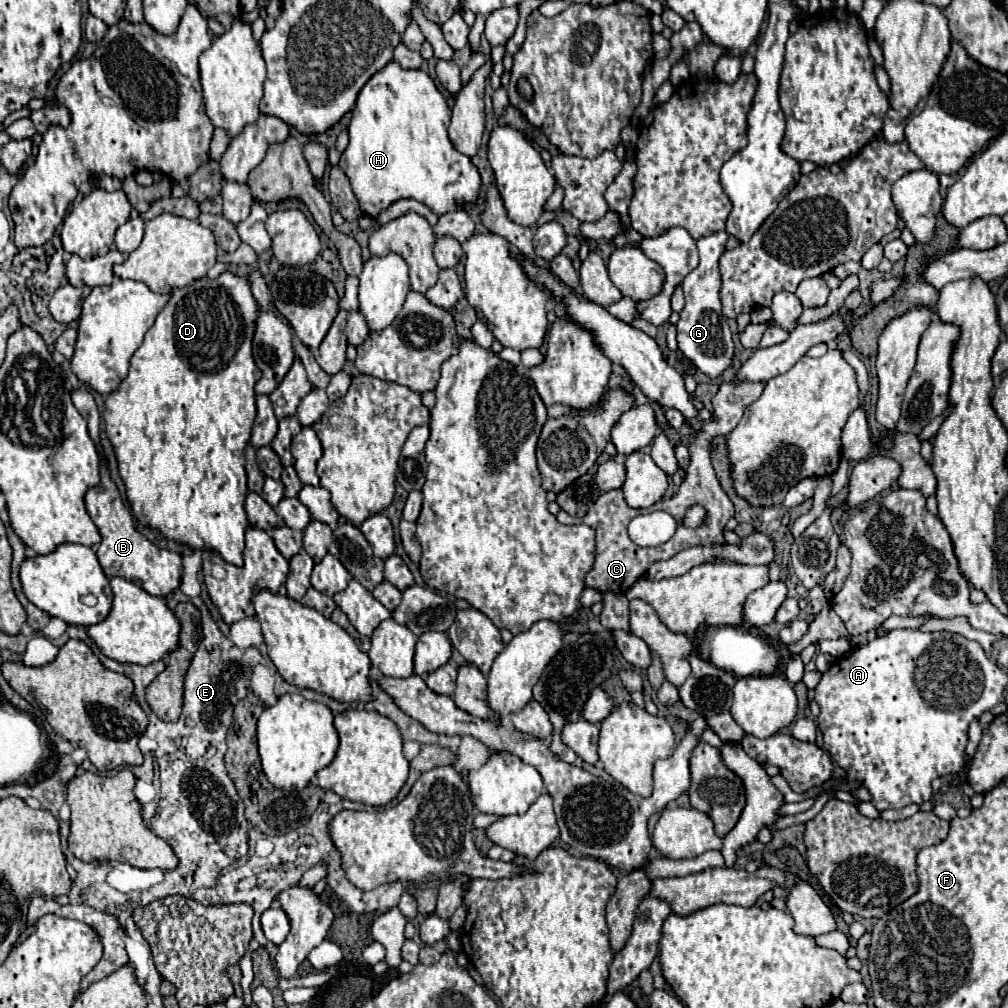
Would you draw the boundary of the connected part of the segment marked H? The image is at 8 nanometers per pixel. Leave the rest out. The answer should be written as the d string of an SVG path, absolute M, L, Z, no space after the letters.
M390 62L372 76L372 80L368 80L352 108L352 120L348 126L350 144L340 158L340 168L344 168L364 214L376 218L384 208L400 198L414 198L438 216L444 212L464 210L476 202L480 192L480 174L470 158L458 152L448 140L448 124L450 108L434 86L434 80L424 70L404 70L396 62Z

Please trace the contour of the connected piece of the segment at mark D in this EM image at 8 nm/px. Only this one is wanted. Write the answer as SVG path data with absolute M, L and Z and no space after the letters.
M230 272L220 274L216 280L210 280L208 276L192 282L190 286L178 290L174 288L170 294L170 302L166 308L156 316L154 326L146 332L144 342L140 348L134 352L130 360L130 372L122 380L120 388L112 392L106 398L106 410L104 410L104 422L106 422L106 434L108 440L114 448L116 460L118 460L118 474L124 480L126 486L126 498L130 502L130 508L136 516L136 520L142 526L150 526L152 530L158 530L164 538L186 544L194 550L210 550L222 556L228 564L242 566L242 552L244 552L244 532L248 528L248 516L244 510L244 498L248 494L247 474L245 470L246 460L244 450L250 440L252 424L256 418L256 394L254 386L260 380L260 370L256 368L252 360L252 332L254 332L254 322L256 322L256 312L258 312L258 302L250 292L250 286L244 278L234 276Z

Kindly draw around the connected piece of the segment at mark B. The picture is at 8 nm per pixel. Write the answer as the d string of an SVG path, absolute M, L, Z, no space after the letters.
M100 464L100 484L92 486L86 492L84 502L86 502L86 510L92 518L92 522L96 524L96 528L102 536L96 556L98 556L100 566L108 578L120 576L124 580L134 582L136 586L140 586L148 594L160 596L160 598L164 598L166 594L174 592L180 586L180 556L170 550L160 550L156 544L146 540L136 530L132 514L124 506L116 484L110 480L108 468L106 468L106 472L102 472L102 464Z

